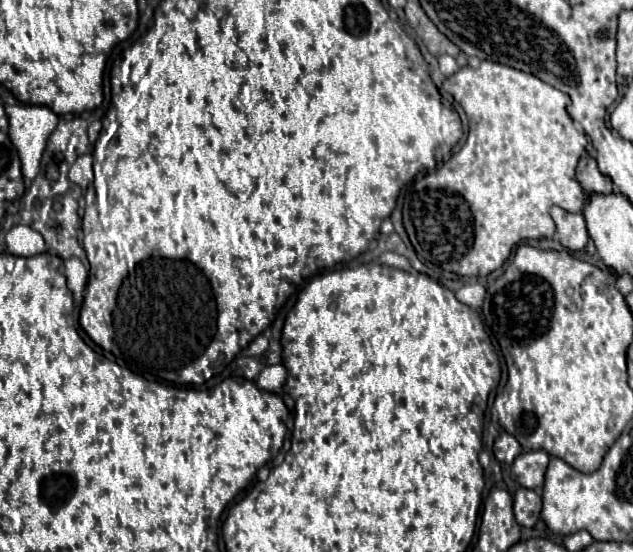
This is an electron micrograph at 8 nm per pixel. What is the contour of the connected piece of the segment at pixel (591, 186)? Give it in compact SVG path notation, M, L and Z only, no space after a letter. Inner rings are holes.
M583 152L581 158L579 158L579 164L577 164L577 180L581 182L581 186L583 186L585 192L609 194L613 190L611 178L597 168L597 160L593 156L589 156L587 152Z

